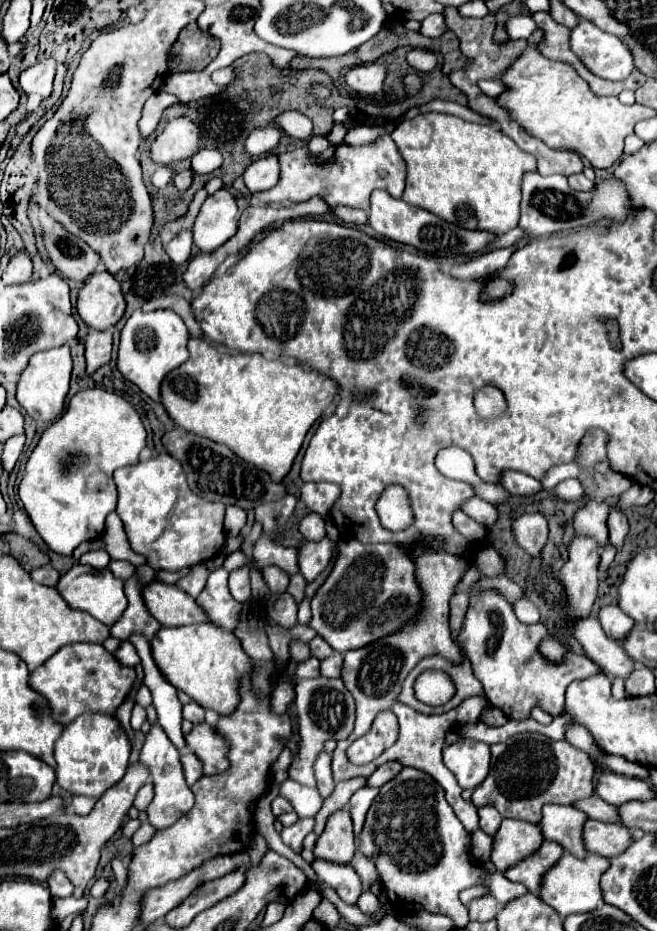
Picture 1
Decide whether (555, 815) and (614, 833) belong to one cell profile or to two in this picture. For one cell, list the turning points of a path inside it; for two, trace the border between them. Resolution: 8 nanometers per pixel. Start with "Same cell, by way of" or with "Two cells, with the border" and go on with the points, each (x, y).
Two cells, with the border (586, 818), (584, 825), (582, 826), (582, 831), (583, 843), (586, 847), (587, 853)

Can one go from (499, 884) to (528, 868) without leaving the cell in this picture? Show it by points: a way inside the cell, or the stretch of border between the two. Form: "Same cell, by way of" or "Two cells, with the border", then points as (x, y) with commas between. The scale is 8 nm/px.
Two cells, with the border (504, 873), (504, 876), (506, 876), (508, 880), (523, 884), (528, 889), (528, 893)

